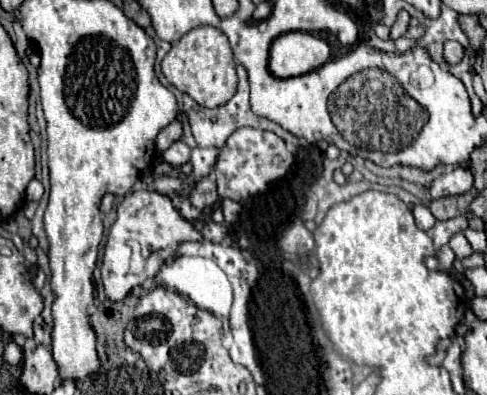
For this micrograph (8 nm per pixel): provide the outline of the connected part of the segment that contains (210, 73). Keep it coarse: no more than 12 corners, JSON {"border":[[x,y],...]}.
{"border":[[196,27],[162,59],[168,83],[210,109],[238,85],[230,41]]}

